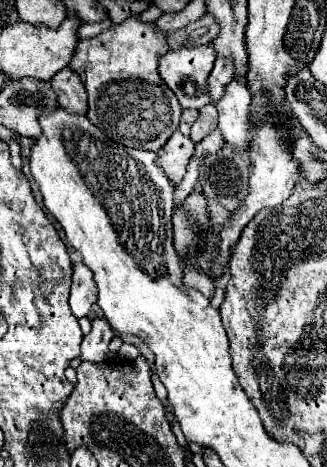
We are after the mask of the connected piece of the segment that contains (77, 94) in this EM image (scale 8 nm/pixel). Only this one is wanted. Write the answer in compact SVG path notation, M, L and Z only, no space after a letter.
M64 68L60 70L52 80L50 80L54 92L58 94L58 104L68 110L68 112L76 112L76 114L86 114L86 90L84 84L80 80L80 76L70 70Z

